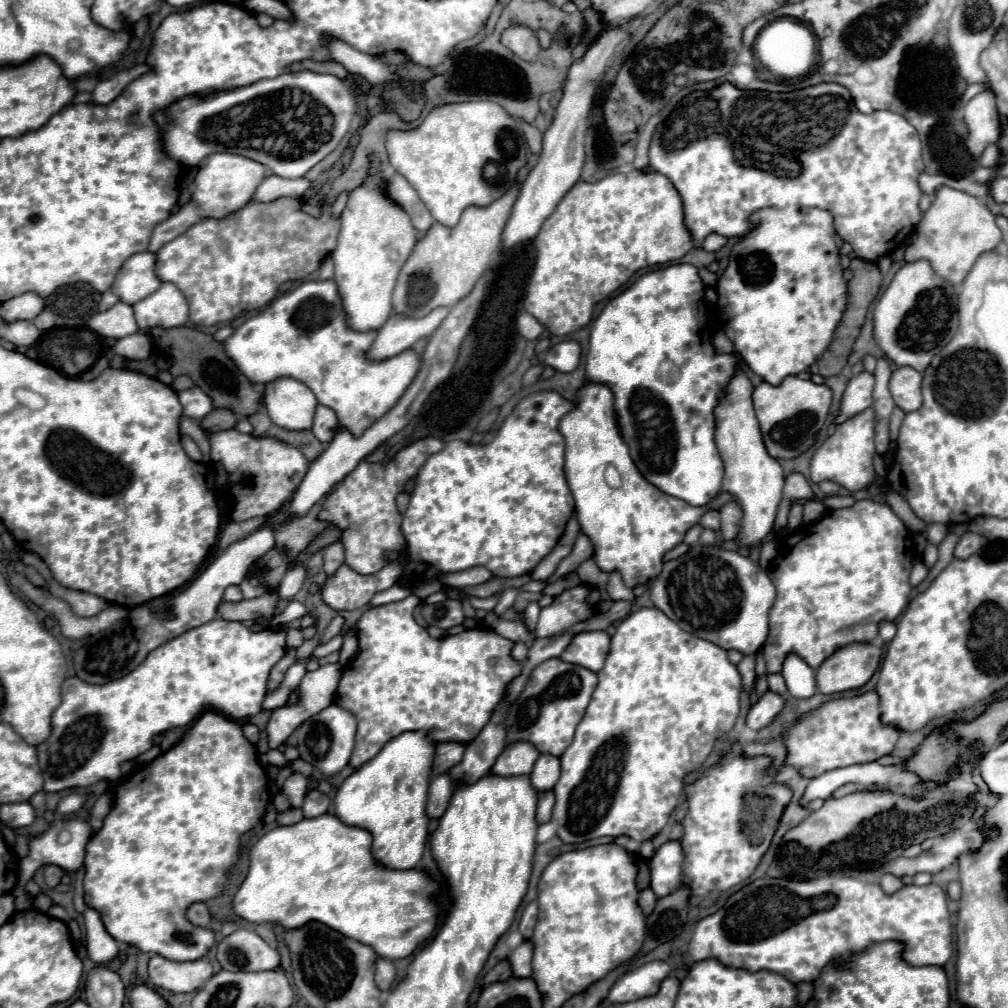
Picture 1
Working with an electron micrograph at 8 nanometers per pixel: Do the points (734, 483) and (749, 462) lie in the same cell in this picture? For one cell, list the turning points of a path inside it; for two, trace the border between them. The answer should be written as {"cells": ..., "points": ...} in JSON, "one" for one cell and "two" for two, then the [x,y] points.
{"cells":"one","points":[[736,470]]}

